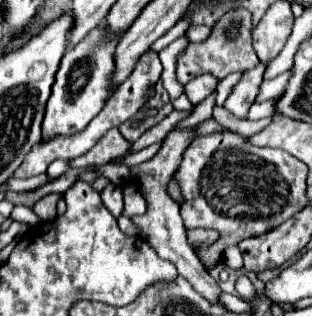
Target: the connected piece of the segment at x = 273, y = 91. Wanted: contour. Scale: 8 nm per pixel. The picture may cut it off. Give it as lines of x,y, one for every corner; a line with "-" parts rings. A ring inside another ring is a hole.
285,72
285,74
281,74
281,76
277,76
275,80
267,80
267,82
263,82
255,102
265,102
265,100
271,100
271,98
279,96
279,94
281,94
281,88
285,88
287,80
289,80
289,72

